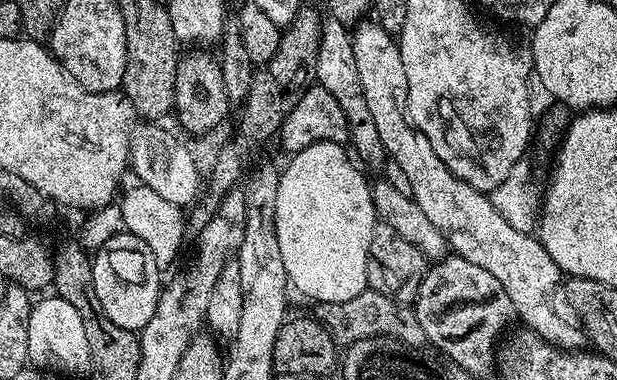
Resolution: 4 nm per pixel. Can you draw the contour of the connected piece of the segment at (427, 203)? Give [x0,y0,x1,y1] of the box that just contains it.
[351,21,585,349]

